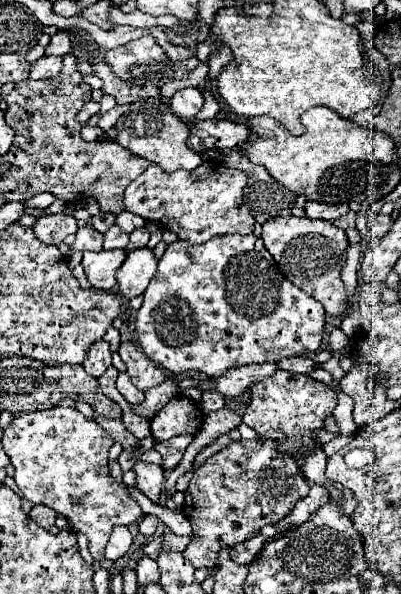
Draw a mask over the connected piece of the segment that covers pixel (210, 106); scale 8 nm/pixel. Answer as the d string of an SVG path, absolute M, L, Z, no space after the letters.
M209 89L203 93L203 97L205 97L203 109L193 117L193 121L207 121L207 119L215 119L215 115L217 115L217 111L219 111L219 105L217 105L217 101L215 101L215 97L211 95L211 91L209 91Z

